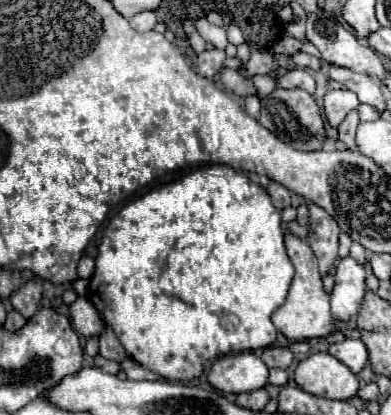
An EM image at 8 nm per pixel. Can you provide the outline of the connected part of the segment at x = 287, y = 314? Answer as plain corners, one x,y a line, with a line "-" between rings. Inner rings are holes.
285,232
285,250
295,268
295,278
291,282
285,304
273,312
273,324
281,334
285,334
293,342
309,340
309,338
323,338
329,332
333,332
335,320
329,310
329,294
323,290
323,280
317,270
317,258
311,252
307,242
303,242
297,236
291,236
289,232

